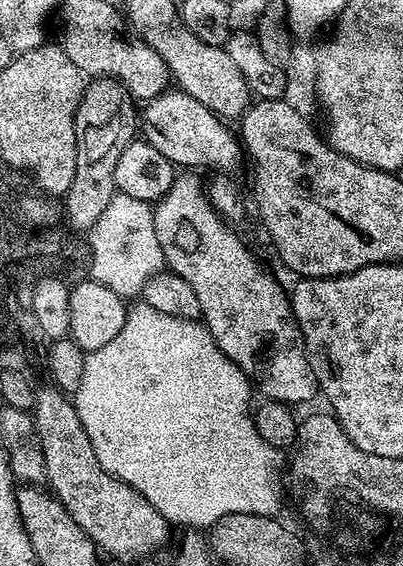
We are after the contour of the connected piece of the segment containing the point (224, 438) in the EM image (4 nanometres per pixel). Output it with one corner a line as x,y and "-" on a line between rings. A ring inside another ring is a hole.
143,303
131,306
126,315
126,323
122,323
122,331
106,347
98,347
98,351
87,354
86,367
82,371
82,383
78,383
78,391
74,394
74,404
78,411
78,419
82,419
82,427
86,435
90,435
90,447
94,447
94,455
98,455
98,463
110,475
122,479
134,491
138,491
146,500
158,507
158,511
173,526
188,525
192,531
207,531
218,519
235,513
246,515
273,516
280,505
280,457
281,450
270,447
262,435
258,435
250,406
253,404
254,389
244,372
225,355
214,343
208,326
196,319
164,315
154,307

